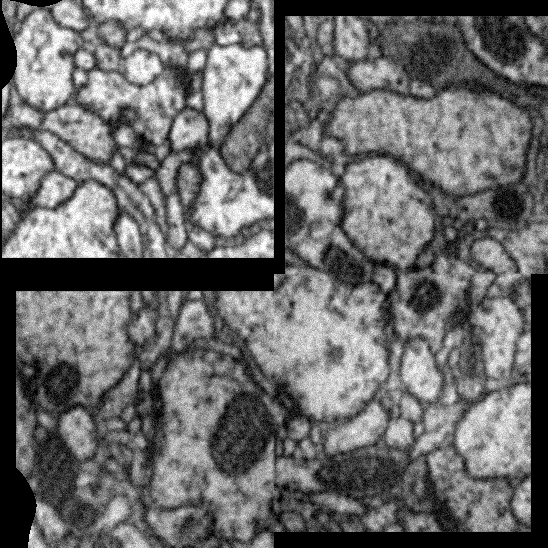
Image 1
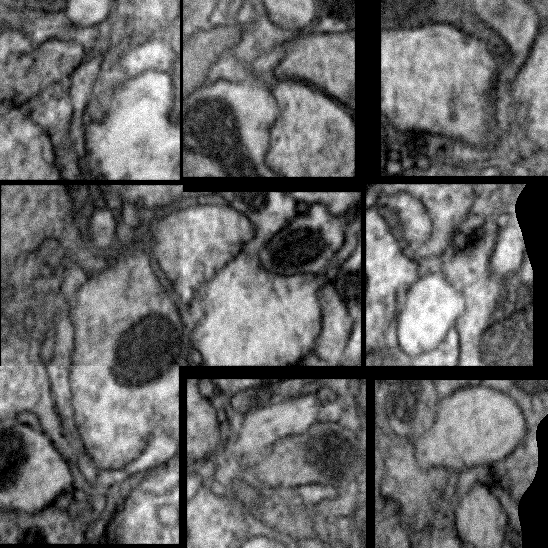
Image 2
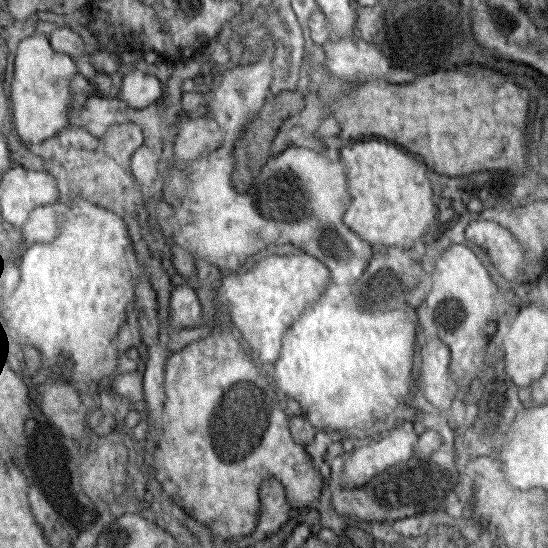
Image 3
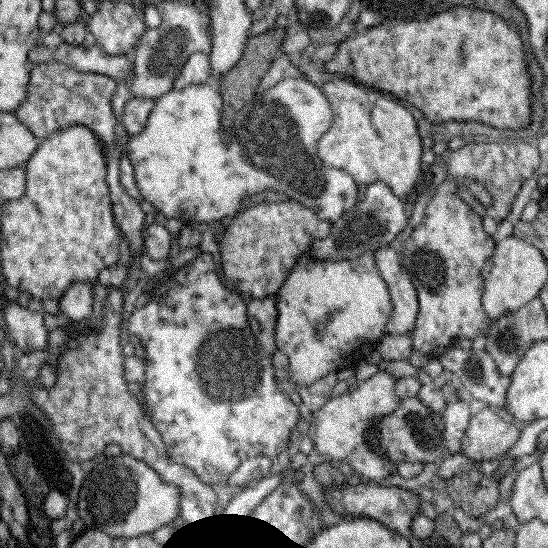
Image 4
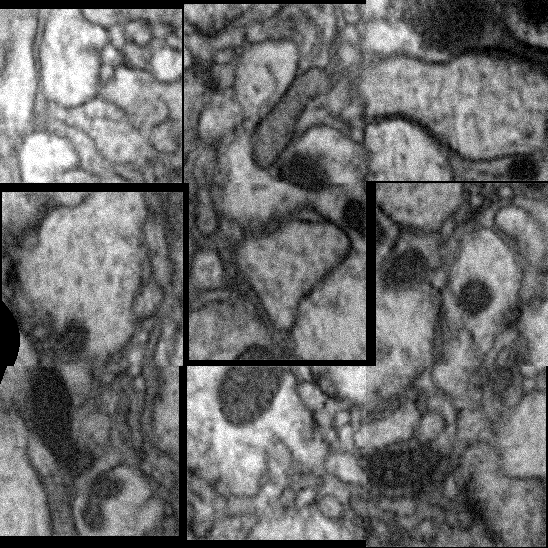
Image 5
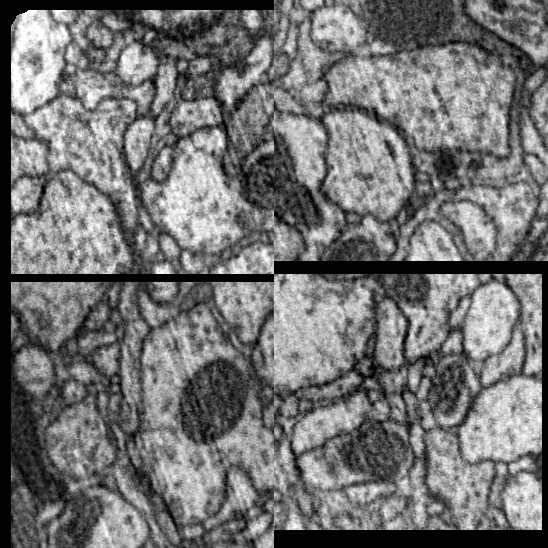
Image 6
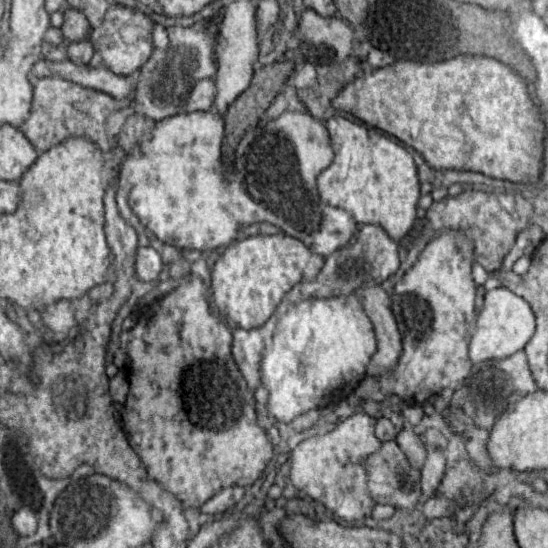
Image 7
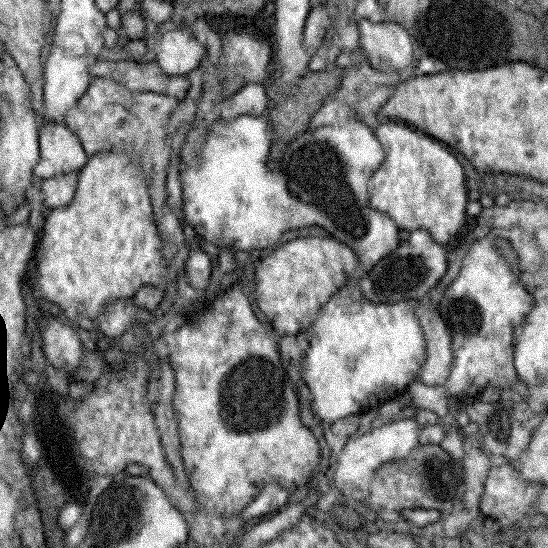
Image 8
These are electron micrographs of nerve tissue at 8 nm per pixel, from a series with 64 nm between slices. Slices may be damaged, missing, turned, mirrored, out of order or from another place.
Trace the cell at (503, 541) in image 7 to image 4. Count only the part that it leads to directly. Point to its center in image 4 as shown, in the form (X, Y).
(530, 500)

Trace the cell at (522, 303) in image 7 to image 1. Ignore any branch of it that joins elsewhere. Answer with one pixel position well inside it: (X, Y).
(500, 323)

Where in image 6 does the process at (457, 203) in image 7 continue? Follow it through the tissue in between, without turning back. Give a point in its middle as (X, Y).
(512, 208)

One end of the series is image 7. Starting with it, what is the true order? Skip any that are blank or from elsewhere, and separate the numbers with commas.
7, 4, 8, 2, 6, 3, 5, 1

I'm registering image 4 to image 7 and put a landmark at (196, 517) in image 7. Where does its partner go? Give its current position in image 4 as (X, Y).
(225, 489)

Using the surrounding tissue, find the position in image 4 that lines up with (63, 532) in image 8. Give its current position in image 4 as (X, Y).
(50, 519)

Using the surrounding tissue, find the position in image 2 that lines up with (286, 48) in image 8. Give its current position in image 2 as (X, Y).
(187, 0)

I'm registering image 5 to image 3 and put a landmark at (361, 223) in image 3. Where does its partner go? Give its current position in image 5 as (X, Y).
(392, 202)

